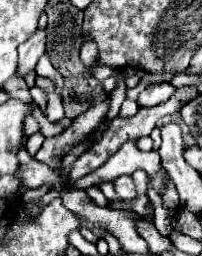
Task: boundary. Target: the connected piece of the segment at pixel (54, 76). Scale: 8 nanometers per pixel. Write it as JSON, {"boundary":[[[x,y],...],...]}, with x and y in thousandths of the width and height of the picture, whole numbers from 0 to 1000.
{"boundary":[[[218,211],[188,238],[173,270],[178,297],[243,301],[272,324],[272,359],[302,363],[317,340],[307,293],[267,266],[238,215]]]}

